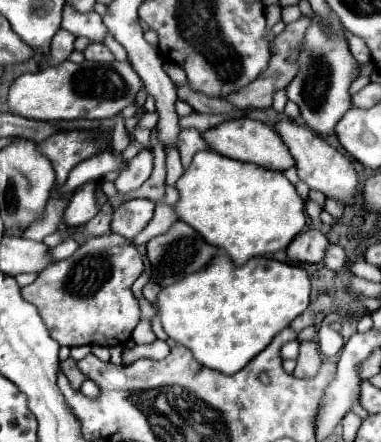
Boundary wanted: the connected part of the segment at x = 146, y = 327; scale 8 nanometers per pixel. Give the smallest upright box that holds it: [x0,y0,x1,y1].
[132,319,156,345]

